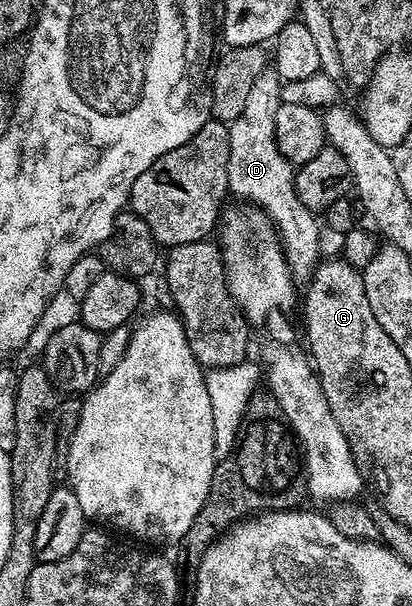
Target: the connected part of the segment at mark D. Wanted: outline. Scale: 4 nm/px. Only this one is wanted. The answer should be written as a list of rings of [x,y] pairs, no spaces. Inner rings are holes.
[[[267,70],[255,78],[255,86],[251,86],[251,95],[243,105],[243,114],[229,124],[227,178],[229,191],[241,199],[238,201],[256,206],[272,220],[289,269],[298,281],[305,282],[312,277],[313,269],[322,259],[323,228],[315,212],[299,200],[294,188],[294,165],[289,164],[283,154],[279,154],[279,146],[275,142],[275,114],[281,105],[282,83],[273,70]]]

